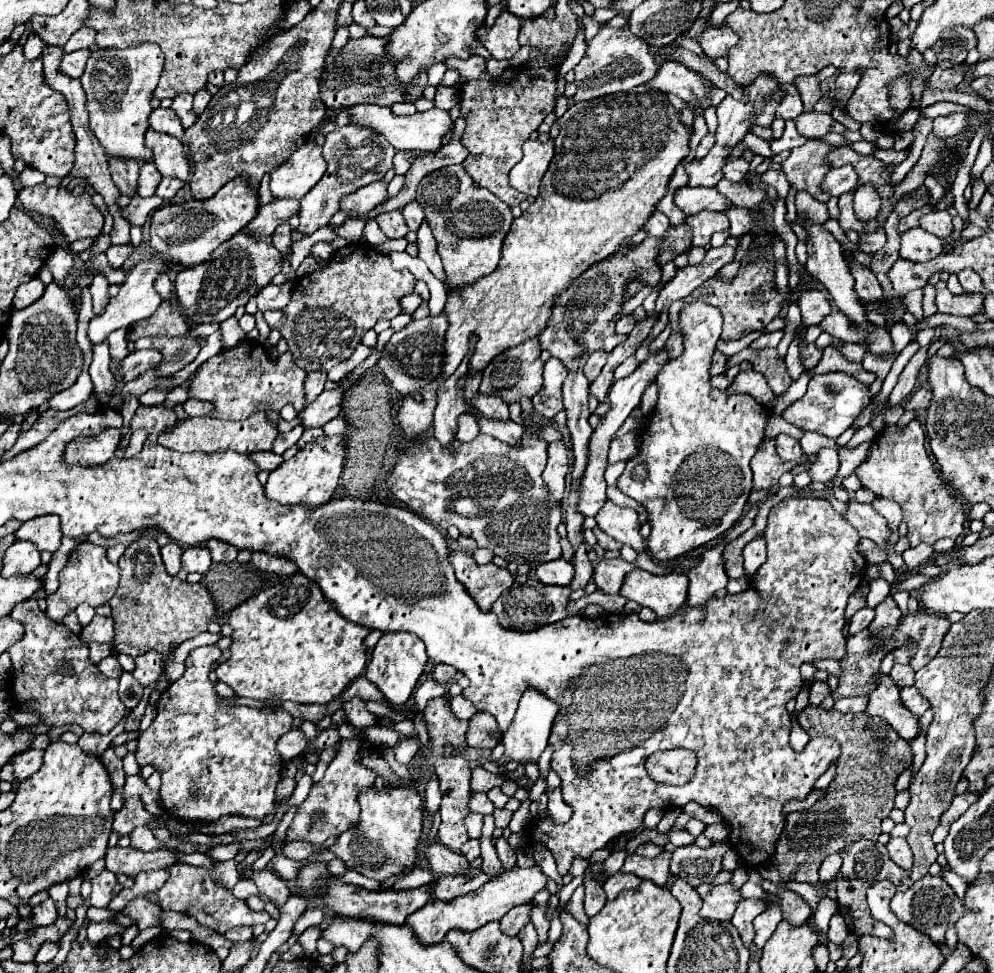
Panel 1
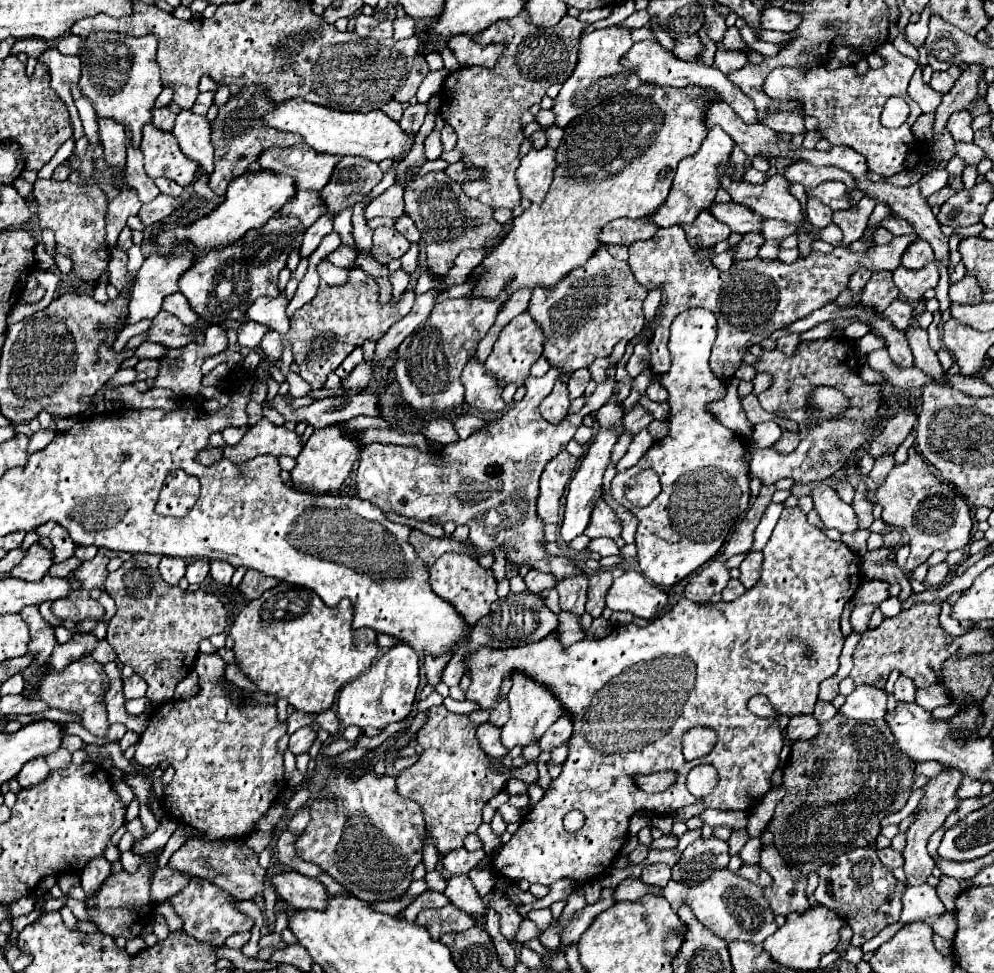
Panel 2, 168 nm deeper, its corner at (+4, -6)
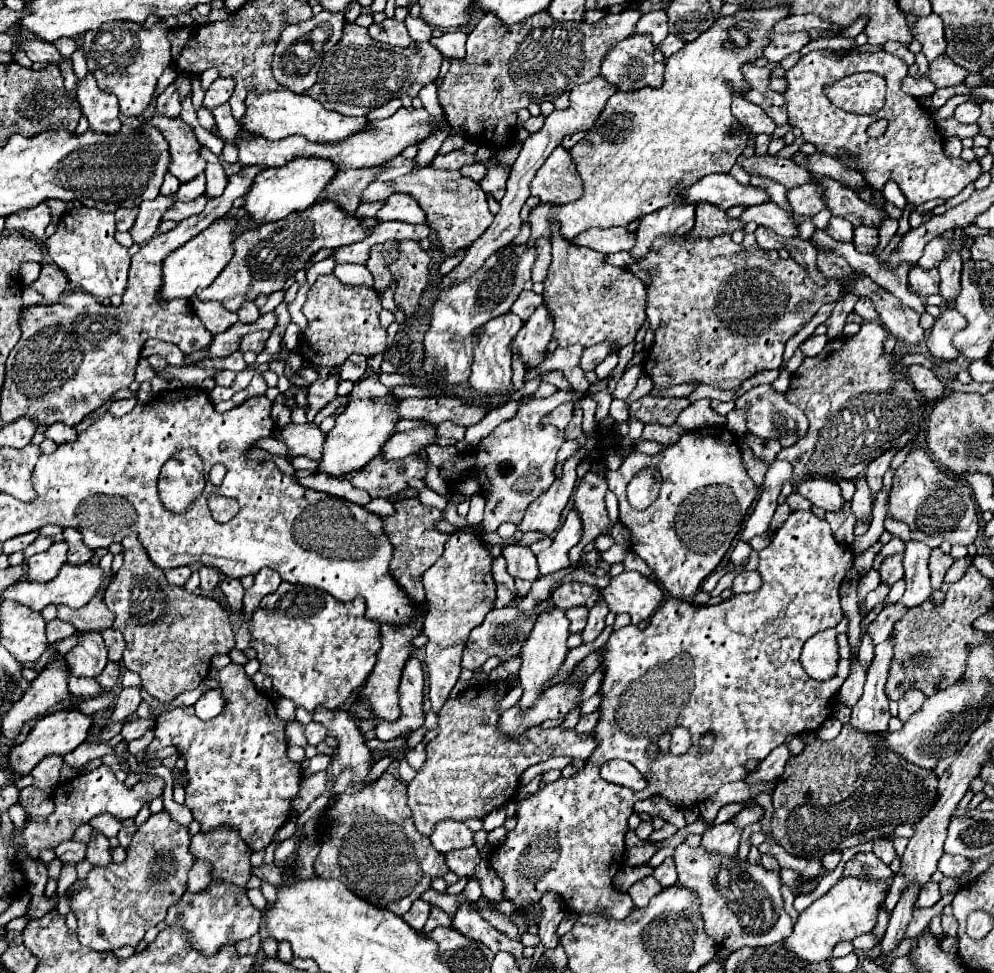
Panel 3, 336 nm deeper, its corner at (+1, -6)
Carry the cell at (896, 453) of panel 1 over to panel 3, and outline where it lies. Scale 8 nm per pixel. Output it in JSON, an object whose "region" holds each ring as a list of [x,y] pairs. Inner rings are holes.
{"region":[[[910,450],[906,462],[894,472],[894,486],[890,492],[890,514],[910,526],[912,540],[938,548],[942,542],[972,544],[978,536],[978,514],[972,502],[972,490],[966,480],[950,476],[924,450]]]}

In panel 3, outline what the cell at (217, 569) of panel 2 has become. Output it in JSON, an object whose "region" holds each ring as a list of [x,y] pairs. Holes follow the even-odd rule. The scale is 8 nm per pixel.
{"region":[[[224,578],[222,584],[220,584],[224,596],[226,596],[226,602],[232,610],[242,610],[242,596],[244,596],[244,588],[240,584],[240,580],[234,580],[234,578]]]}

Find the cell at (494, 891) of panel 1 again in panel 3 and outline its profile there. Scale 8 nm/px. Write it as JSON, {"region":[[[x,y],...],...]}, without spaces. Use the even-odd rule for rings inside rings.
{"region":[[[432,908],[430,916],[428,916],[428,922],[424,926],[424,932],[428,934],[428,932],[432,932],[438,926],[450,926],[450,924],[452,924],[452,918],[446,912],[442,912],[440,908]]]}

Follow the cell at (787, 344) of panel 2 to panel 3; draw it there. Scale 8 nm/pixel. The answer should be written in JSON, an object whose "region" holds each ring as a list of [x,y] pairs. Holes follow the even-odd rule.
{"region":[[[812,336],[800,348],[802,348],[802,352],[806,354],[806,357],[813,357],[822,352],[822,348],[826,346],[826,342],[828,342],[826,336]]]}

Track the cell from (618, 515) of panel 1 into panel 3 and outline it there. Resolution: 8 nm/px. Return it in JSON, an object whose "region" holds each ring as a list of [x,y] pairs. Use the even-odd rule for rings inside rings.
{"region":[[[588,472],[580,480],[580,484],[574,492],[574,508],[582,520],[582,526],[584,526],[584,534],[582,534],[582,540],[578,544],[580,550],[588,542],[592,542],[596,536],[600,536],[610,524],[608,512],[604,506],[606,492],[608,492],[606,478],[596,476],[594,472]]]}

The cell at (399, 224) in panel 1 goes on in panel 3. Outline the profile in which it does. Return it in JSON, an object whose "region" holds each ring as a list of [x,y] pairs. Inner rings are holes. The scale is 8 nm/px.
{"region":[[[402,240],[400,256],[392,264],[392,276],[396,280],[394,300],[406,318],[416,318],[420,294],[430,284],[430,256],[418,242]]]}

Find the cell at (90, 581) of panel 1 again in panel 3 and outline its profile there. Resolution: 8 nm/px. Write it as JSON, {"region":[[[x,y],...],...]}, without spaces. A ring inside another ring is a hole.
{"region":[[[92,600],[92,604],[72,610],[72,608],[58,608],[58,618],[70,622],[78,632],[102,632],[112,626],[114,614],[106,608],[104,600]]]}

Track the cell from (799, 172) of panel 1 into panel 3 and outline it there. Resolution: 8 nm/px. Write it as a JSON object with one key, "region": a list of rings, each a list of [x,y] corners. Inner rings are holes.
{"region":[[[832,216],[826,232],[838,242],[852,242],[854,240],[854,226],[848,224],[848,220],[840,220],[836,216]]]}

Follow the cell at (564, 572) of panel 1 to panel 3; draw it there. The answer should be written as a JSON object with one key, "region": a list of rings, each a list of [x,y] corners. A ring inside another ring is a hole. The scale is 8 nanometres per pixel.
{"region":[[[514,544],[514,546],[504,546],[502,556],[508,564],[508,574],[512,578],[522,578],[528,582],[534,582],[538,578],[538,564],[536,556],[530,548]]]}

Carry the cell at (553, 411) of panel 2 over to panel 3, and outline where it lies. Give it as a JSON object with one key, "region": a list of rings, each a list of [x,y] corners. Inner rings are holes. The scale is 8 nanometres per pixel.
{"region":[[[560,404],[556,410],[552,410],[548,416],[540,420],[542,426],[556,426],[558,430],[564,430],[568,422],[572,420],[572,404]]]}

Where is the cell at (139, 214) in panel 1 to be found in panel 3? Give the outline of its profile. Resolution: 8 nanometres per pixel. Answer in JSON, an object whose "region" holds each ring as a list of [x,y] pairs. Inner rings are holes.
{"region":[[[200,196],[200,198],[192,200],[192,202],[176,202],[172,208],[168,208],[168,212],[164,214],[164,220],[182,222],[182,220],[186,220],[190,216],[196,216],[196,214],[200,214],[204,210],[206,200],[208,200],[206,196]]]}

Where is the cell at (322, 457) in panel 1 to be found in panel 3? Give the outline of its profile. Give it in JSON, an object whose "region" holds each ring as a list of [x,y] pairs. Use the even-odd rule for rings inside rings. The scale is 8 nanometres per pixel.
{"region":[[[392,394],[382,398],[370,398],[370,400],[352,400],[350,406],[338,414],[336,426],[328,432],[326,444],[324,444],[324,456],[318,464],[318,472],[326,472],[330,476],[346,476],[350,478],[354,472],[362,470],[372,458],[380,454],[380,448],[386,444],[386,440],[396,432],[396,424],[400,416],[394,408],[396,400]]]}

